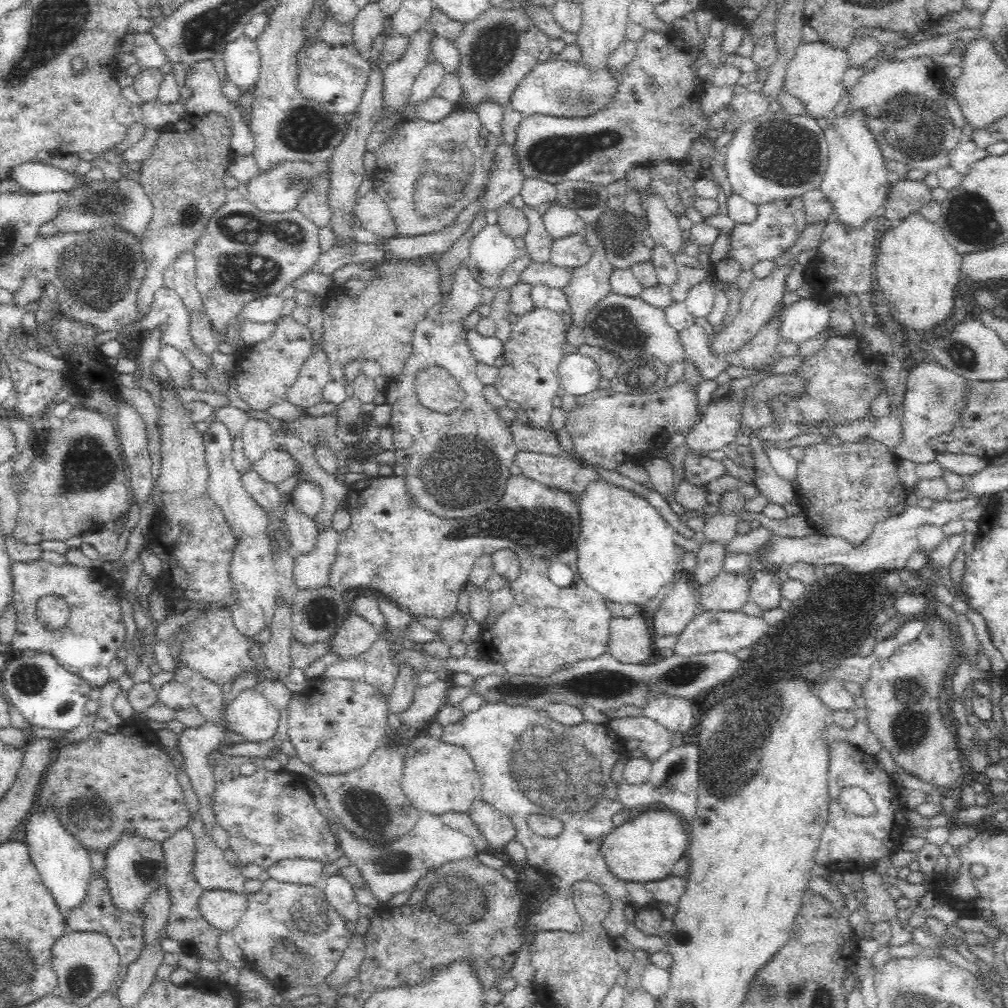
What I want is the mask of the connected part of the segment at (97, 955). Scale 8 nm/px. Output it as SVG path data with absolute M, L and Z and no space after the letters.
M98 932L64 934L55 942L51 958L58 977L56 992L78 1006L89 1005L101 992L114 987L122 960L109 937Z

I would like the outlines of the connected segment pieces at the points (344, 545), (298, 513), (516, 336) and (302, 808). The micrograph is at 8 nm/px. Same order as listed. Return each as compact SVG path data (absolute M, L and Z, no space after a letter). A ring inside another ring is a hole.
M392 475L386 477L370 477L350 484L349 486L350 491L348 492L347 501L348 510L352 515L352 522L350 528L348 528L346 532L342 532L338 537L336 558L334 564L330 566L330 570L327 572L327 584L334 590L341 593L348 592L348 590L359 590L359 592L371 590L375 595L390 598L390 600L393 600L393 603L395 603L400 609L406 610L414 617L426 616L426 618L446 618L446 616L450 616L457 611L456 607L458 600L460 600L460 592L462 592L462 588L466 586L466 582L469 580L469 574L472 572L474 562L476 562L480 556L491 556L494 552L509 549L518 556L519 563L521 564L521 573L514 582L509 584L513 592L513 605L504 610L504 612L501 612L495 619L491 619L487 625L483 626L481 629L478 647L483 658L501 664L509 674L548 678L548 676L553 676L556 672L562 672L562 670L568 670L568 668L576 666L576 664L582 660L594 660L594 658L600 658L600 656L607 651L606 648L610 636L610 623L612 622L613 616L611 610L606 608L604 598L602 598L598 592L592 592L592 588L588 588L588 586L584 584L584 579L582 579L582 575L580 575L580 571L578 570L579 555L576 548L580 532L580 521L576 498L572 499L571 496L568 496L566 493L560 493L560 491L552 491L548 488L544 488L544 486L525 478L523 475L511 476L504 494L502 494L498 499L498 502L496 502L491 509L477 512L466 518L446 519L435 516L435 514L430 514L429 512L411 504L411 502L405 497L406 481L404 481L403 476ZM554 562L563 562L570 567L574 578L574 581L570 583L570 585L559 587L550 581L548 578L548 568L550 568Z
M289 498L283 503L283 521L291 541L290 554L296 557L312 552L319 532L315 529L313 519L306 516Z
M534 308L532 312L518 317L517 322L511 324L509 335L503 342L506 362L499 368L493 384L502 398L520 405L528 417L528 425L533 428L553 432L552 398L561 387L559 364L565 355L562 350L565 341L562 319L551 310Z
M213 752L209 757L210 766L214 779L216 779L216 790L214 790L215 820L229 833L229 846L238 855L240 866L245 864L256 864L267 869L275 862L291 858L307 858L320 865L332 864L342 855L336 842L336 837L320 813L318 805L314 802L312 793L307 789L304 776L291 773L287 770L279 772L268 772L268 774L242 775L239 771L240 765L245 762L230 762L230 757Z

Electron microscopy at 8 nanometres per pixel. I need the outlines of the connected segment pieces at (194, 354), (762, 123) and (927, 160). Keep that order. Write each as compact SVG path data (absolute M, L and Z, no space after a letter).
M162 287L155 291L153 300L148 318L142 322L140 328L162 327L164 344L181 352L192 363L193 370L197 370L201 378L206 378L210 368L215 365L212 357L204 354L194 344L189 333L189 310L180 295L173 294L168 287Z
M782 109L775 113L767 111L742 124L733 134L726 148L724 167L733 192L754 204L770 204L778 200L801 198L810 190L820 189L829 164L829 146L825 130L808 114L790 115Z
M882 46L877 52L880 62L859 78L852 87L850 104L846 113L851 113L856 109L866 109L866 113L868 113L866 125L878 139L886 160L896 160L915 170L936 173L950 164L951 152L960 141L965 139L962 129L952 123L946 110L946 98L943 92L946 81L944 68L926 56L898 58L897 60L895 56L886 55L892 49L896 49L896 47Z

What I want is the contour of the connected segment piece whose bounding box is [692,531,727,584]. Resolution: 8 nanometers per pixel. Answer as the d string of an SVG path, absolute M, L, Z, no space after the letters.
M697 531L694 539L701 544L701 547L696 553L698 564L692 572L692 581L694 584L707 583L724 570L722 566L727 556L727 549L718 545L708 545L702 531Z

